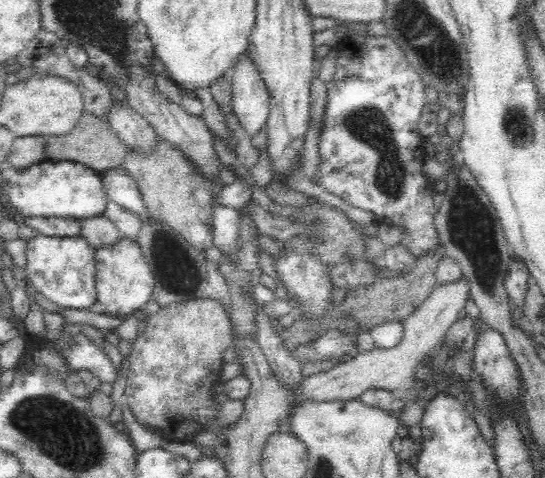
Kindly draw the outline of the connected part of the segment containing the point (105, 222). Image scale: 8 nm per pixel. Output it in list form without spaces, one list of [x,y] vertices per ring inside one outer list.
[[[103,214],[97,217],[79,220],[79,222],[80,229],[82,229],[80,230],[81,238],[88,241],[94,249],[104,248],[122,240],[120,231]]]

